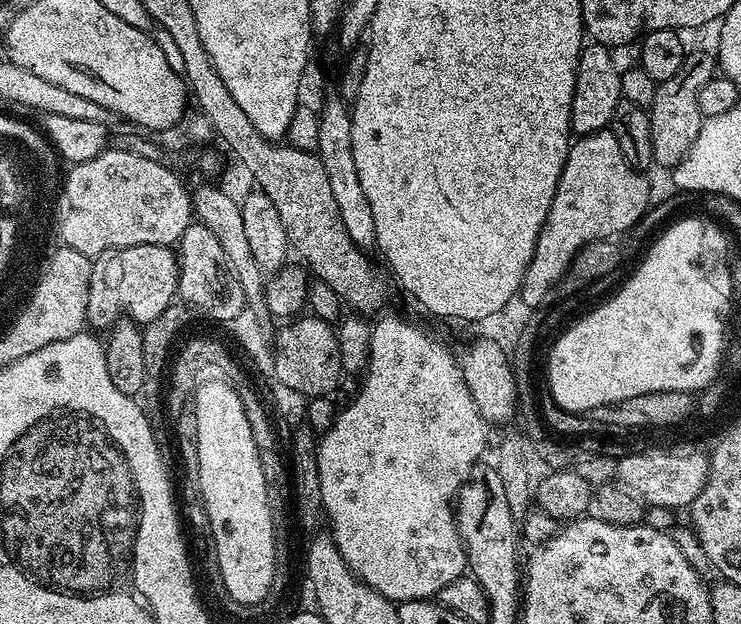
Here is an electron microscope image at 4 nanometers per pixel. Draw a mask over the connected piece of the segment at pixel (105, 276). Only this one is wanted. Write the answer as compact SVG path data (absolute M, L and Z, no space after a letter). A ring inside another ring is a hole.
M167 244L106 250L92 260L87 323L93 329L104 330L117 318L125 316L137 325L149 324L177 299L179 283L178 256Z

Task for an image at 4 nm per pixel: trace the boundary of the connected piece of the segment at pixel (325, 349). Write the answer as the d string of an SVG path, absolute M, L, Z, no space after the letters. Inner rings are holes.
M300 314L275 333L272 372L280 388L296 392L300 398L328 396L340 384L342 369L336 329L331 323L311 314Z

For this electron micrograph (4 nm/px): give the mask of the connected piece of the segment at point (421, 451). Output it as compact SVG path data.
M384 316L372 324L372 337L370 338L370 350L368 351L368 367L359 381L360 393L349 402L348 408L341 407L336 414L336 421L328 428L327 432L364 432L364 450L368 450L374 458L380 458L384 466L392 466L394 472L388 476L386 484L378 486L364 486L364 496L321 496L324 503L324 513L327 523L332 523L330 535L338 546L342 558L352 568L353 574L360 577L364 583L378 590L386 599L393 602L401 600L426 600L435 597L450 582L454 582L459 576L465 575L468 567L468 556L464 553L464 543L460 541L460 532L456 529L456 518L454 515L454 501L460 486L464 482L469 471L477 467L480 455L488 444L489 425L478 414L478 406L472 397L472 391L468 389L465 380L458 380L456 375L462 369L457 357L448 353L448 348L440 340L435 340L428 332L423 332L416 324L403 320L400 316Z

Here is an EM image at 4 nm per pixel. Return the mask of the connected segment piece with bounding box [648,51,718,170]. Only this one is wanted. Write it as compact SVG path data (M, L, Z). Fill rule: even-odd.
M689 51L684 57L682 66L674 78L659 81L654 94L654 102L648 109L650 130L654 138L654 161L661 164L665 170L671 170L686 158L690 146L694 146L694 138L698 138L698 130L702 117L698 110L698 92L706 82L710 82L717 75L718 61L711 51Z

